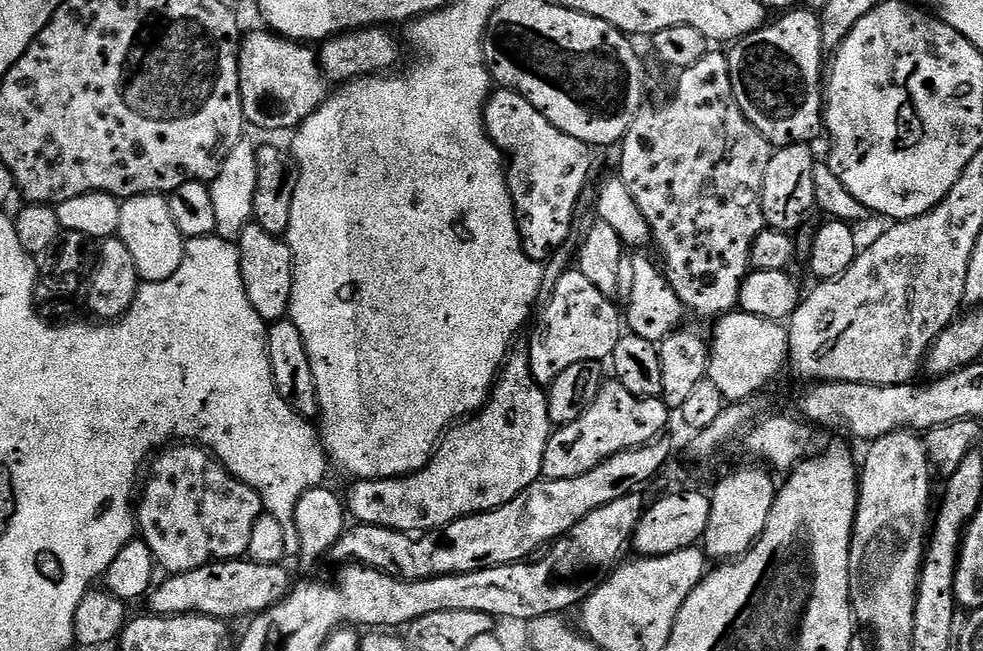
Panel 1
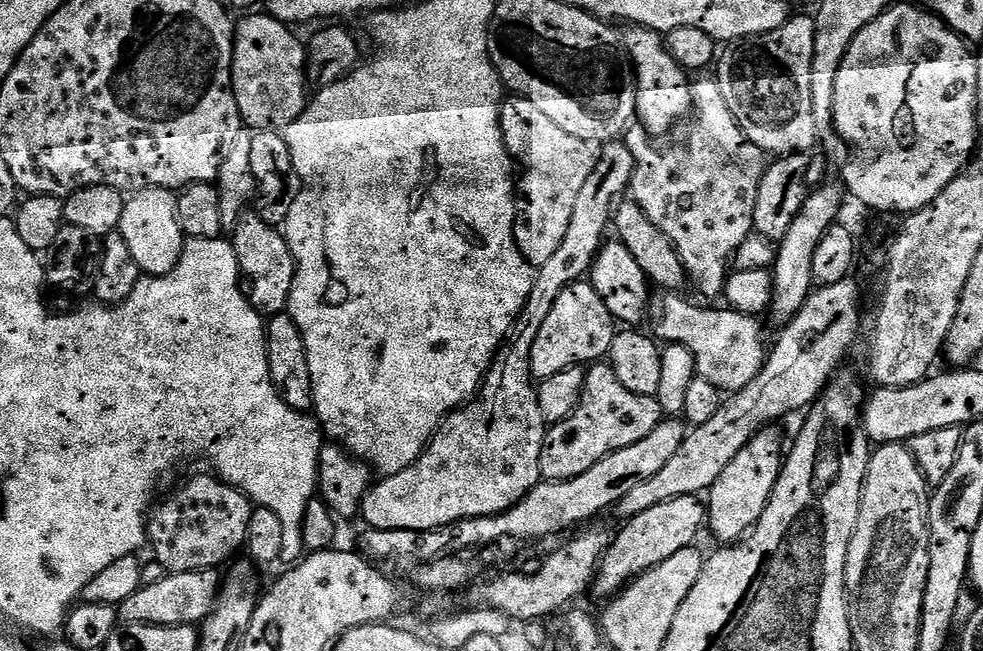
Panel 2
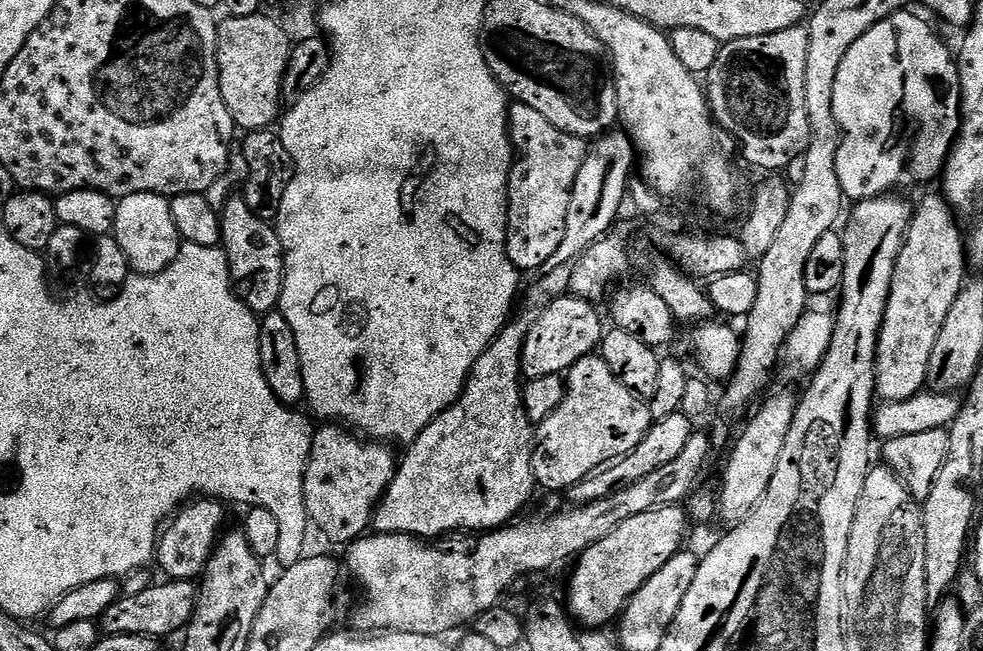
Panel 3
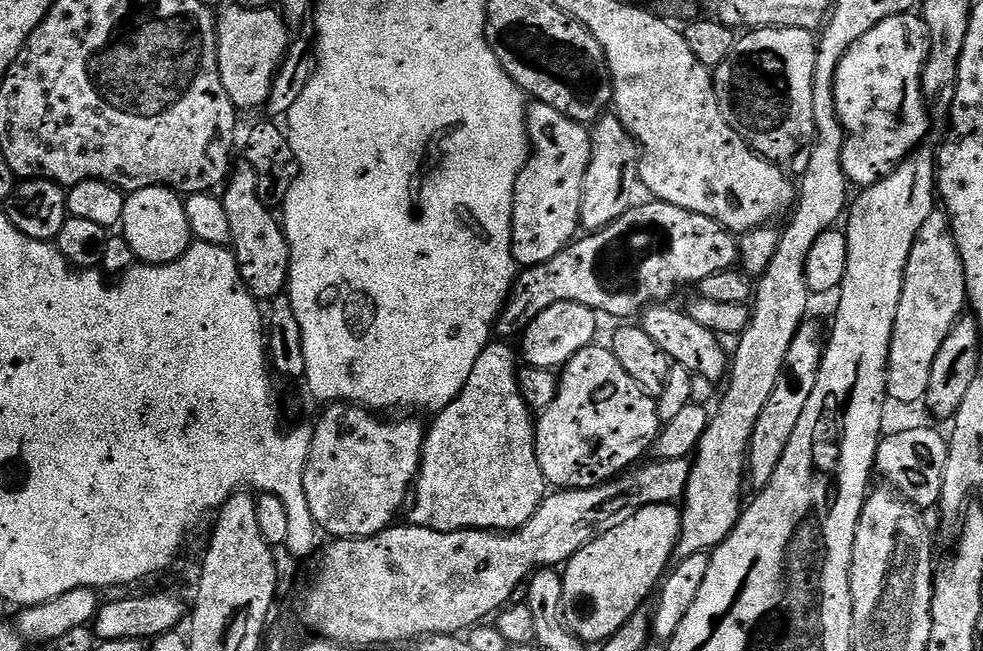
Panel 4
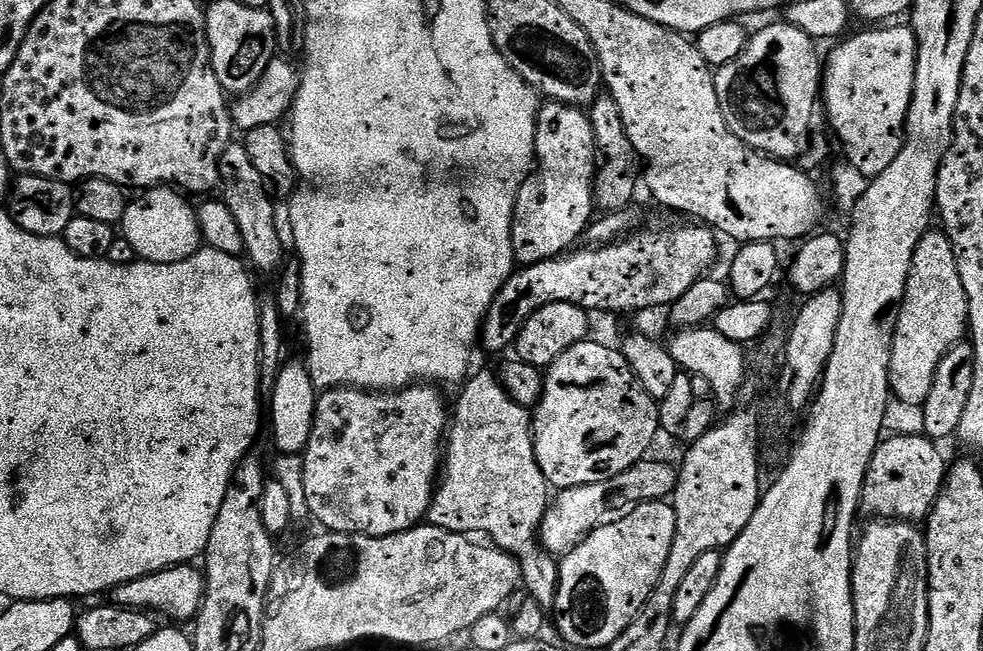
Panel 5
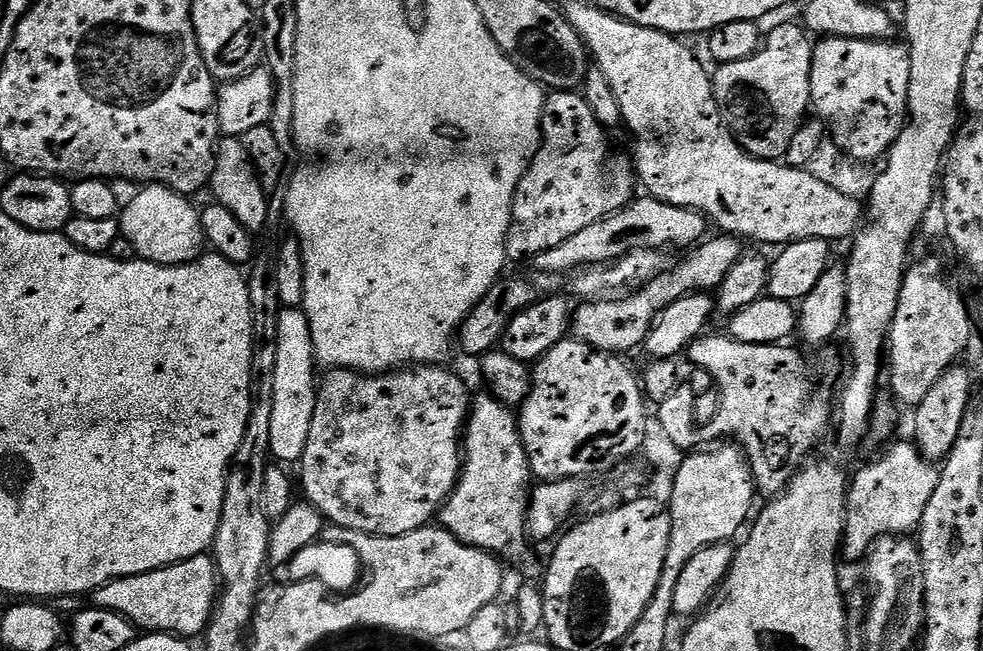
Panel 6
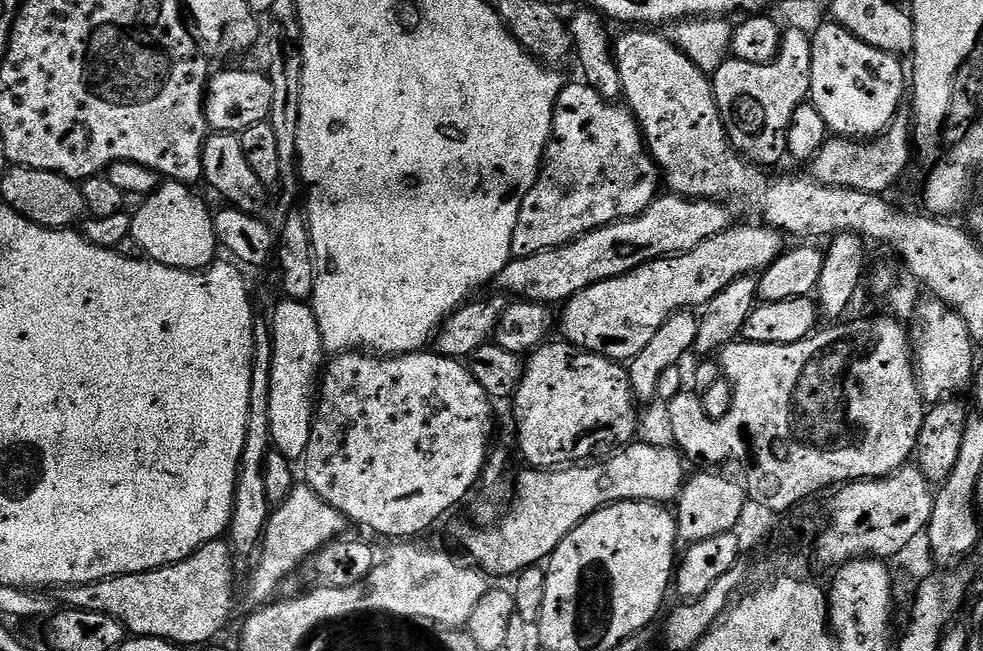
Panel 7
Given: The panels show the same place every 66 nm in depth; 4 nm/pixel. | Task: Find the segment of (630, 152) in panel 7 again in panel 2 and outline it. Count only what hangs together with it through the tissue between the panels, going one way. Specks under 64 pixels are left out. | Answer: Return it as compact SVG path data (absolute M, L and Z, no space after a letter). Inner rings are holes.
M518 95L508 99L500 106L500 129L504 145L518 161L519 168L514 222L516 251L533 269L538 270L546 266L558 251L558 246L562 246L562 238L566 238L566 230L570 230L574 202L582 186L586 186L586 178L590 178L594 170L598 152L589 141L566 134L566 130L546 118L534 102Z

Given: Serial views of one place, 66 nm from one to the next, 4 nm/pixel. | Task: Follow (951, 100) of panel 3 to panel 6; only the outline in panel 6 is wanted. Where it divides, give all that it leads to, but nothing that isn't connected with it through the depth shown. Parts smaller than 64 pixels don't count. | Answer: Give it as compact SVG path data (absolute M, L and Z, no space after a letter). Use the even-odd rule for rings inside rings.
M826 36L815 41L810 74L811 107L824 121L831 139L855 161L887 157L904 129L910 58L901 45L900 48L896 42L851 40L845 36Z

